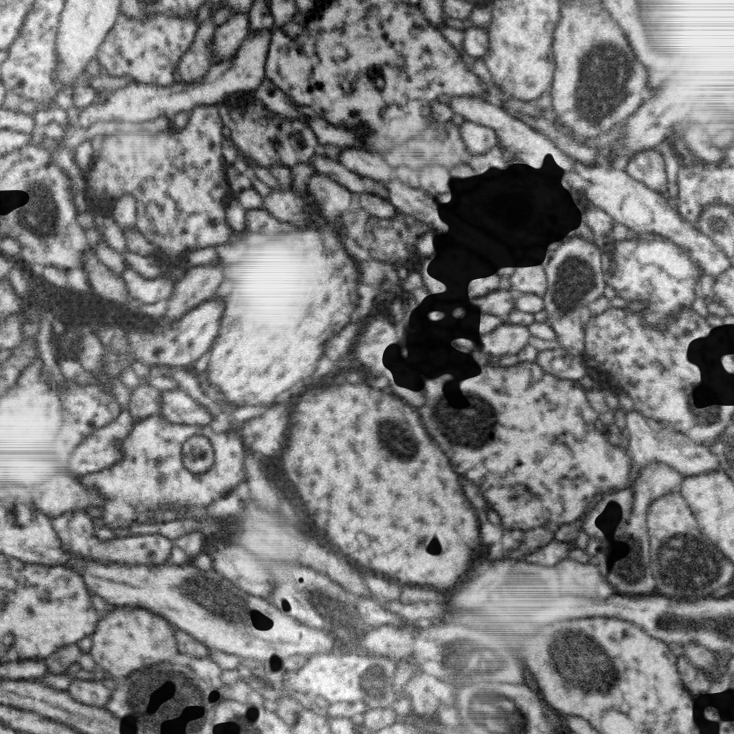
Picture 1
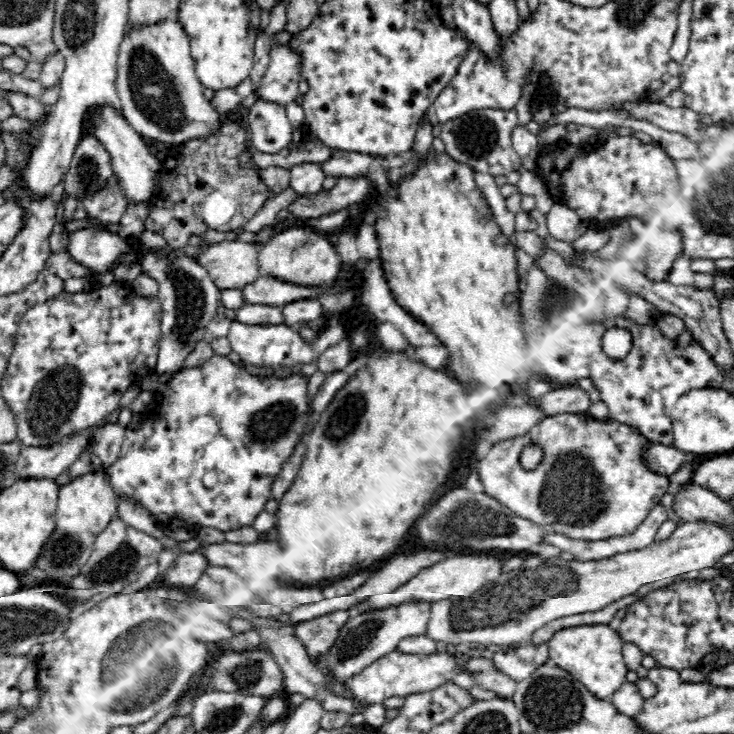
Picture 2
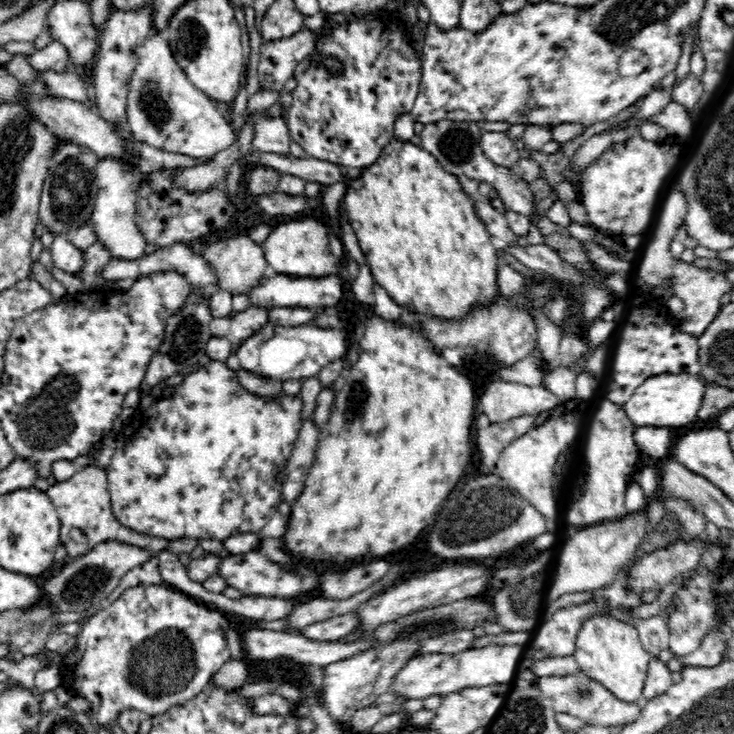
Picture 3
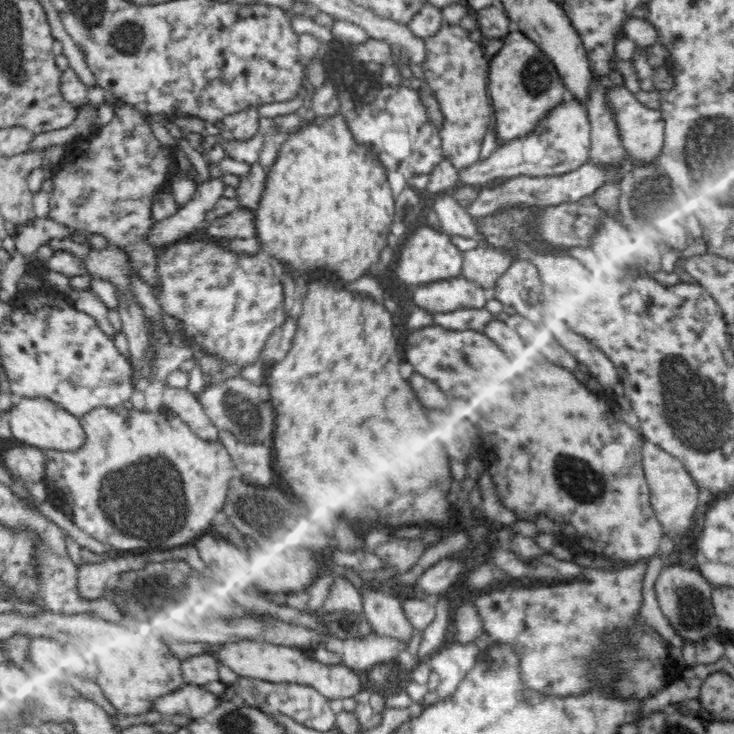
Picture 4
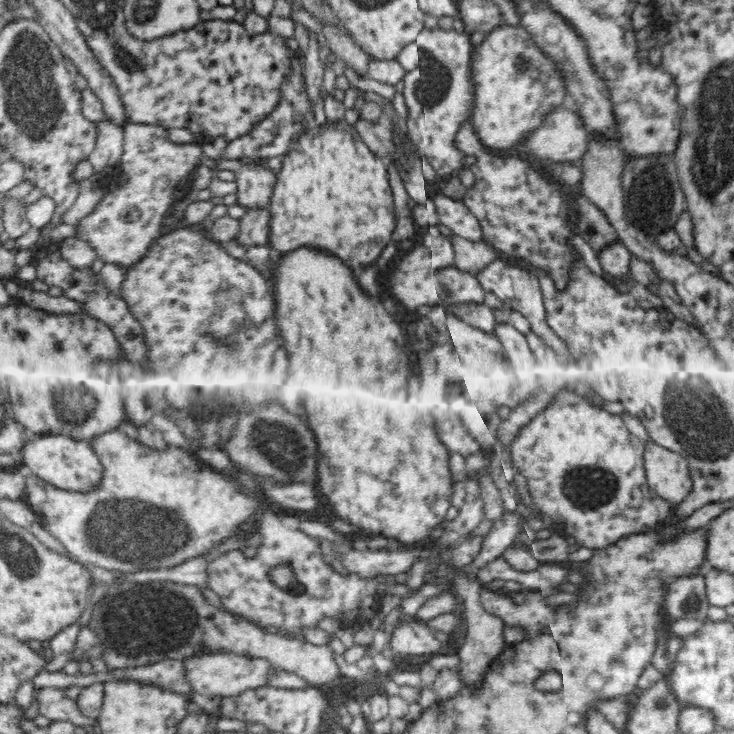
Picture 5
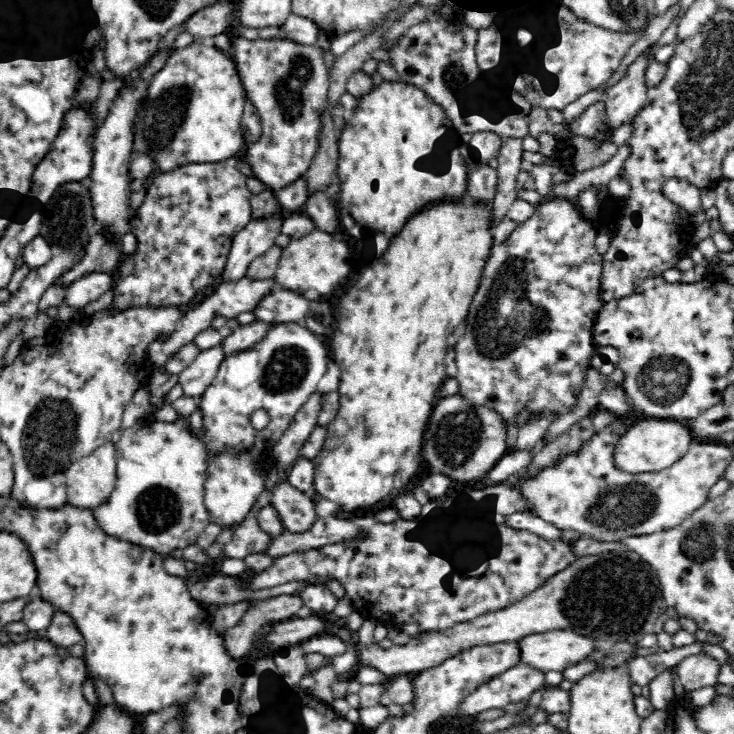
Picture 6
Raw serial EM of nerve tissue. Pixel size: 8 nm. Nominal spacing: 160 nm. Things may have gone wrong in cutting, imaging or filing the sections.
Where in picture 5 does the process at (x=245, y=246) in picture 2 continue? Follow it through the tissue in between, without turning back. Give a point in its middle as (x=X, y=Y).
(x=471, y=257)

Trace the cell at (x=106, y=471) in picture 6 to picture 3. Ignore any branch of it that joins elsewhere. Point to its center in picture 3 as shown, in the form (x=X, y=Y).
(x=81, y=504)

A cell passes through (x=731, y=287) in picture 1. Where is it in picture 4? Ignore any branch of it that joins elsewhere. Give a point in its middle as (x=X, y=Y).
(x=715, y=138)

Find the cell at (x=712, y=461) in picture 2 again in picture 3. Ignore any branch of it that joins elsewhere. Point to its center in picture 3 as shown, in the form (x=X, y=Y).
(x=703, y=452)

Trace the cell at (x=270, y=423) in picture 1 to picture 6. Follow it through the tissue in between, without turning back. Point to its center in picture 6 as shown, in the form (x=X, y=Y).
(x=583, y=493)

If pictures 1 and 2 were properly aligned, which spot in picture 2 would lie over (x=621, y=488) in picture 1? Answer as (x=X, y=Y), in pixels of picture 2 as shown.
(x=128, y=484)

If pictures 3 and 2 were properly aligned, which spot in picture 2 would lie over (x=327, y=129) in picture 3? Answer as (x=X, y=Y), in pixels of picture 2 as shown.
(x=343, y=127)

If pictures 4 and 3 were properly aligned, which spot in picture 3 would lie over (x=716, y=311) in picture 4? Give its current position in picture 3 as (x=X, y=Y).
(x=20, y=336)

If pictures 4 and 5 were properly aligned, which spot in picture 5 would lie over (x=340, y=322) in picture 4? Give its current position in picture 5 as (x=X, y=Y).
(x=343, y=345)

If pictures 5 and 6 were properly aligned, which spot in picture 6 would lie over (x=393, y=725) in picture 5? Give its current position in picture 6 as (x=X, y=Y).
(x=347, y=713)

